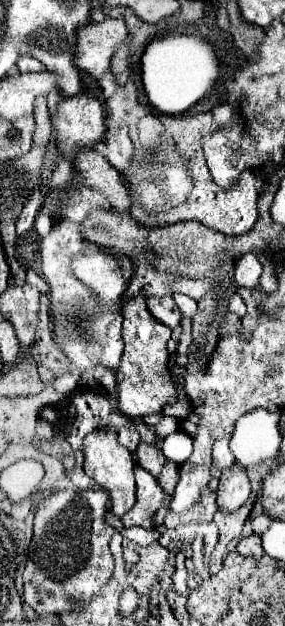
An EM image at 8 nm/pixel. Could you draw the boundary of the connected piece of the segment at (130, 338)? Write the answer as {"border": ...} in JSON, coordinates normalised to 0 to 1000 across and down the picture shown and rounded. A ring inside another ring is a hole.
{"border":[[[502,470],[467,476],[432,489],[432,546],[439,562],[411,588],[411,626],[418,626],[418,655],[453,668],[502,668],[523,661],[565,661],[579,649],[614,645],[621,620],[593,591],[593,562],[586,546],[600,540],[600,524],[544,514],[530,508]]]}

